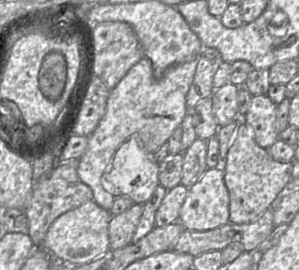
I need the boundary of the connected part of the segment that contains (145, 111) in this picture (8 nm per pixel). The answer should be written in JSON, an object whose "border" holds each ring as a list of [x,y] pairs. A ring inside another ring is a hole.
{"border":[[[143,56],[142,59],[136,63],[128,72],[127,74],[120,80],[120,82],[110,90],[108,99],[107,99],[107,104],[106,104],[106,111],[105,114],[103,115],[103,117],[100,119],[97,127],[95,128],[95,130],[89,135],[88,137],[88,145],[87,145],[87,149],[84,152],[84,154],[79,158],[79,164],[78,164],[78,168],[77,168],[77,174],[79,176],[79,178],[81,179],[81,181],[83,183],[85,183],[87,186],[90,184],[93,188],[94,188],[94,192],[92,190],[93,193],[93,201],[99,205],[100,207],[106,209],[106,210],[110,210],[114,199],[116,198],[116,196],[112,195],[111,193],[107,192],[101,183],[101,177],[102,175],[109,169],[110,165],[111,165],[111,160],[112,157],[114,155],[114,153],[116,152],[116,150],[119,148],[119,146],[126,141],[128,138],[130,137],[137,137],[138,141],[140,142],[141,146],[149,153],[149,154],[154,154],[163,144],[167,143],[170,136],[172,135],[173,131],[180,127],[181,122],[184,118],[184,116],[187,114],[188,112],[188,108],[186,105],[186,96],[187,93],[189,91],[189,88],[191,86],[191,83],[194,79],[194,75],[195,75],[195,71],[196,71],[196,67],[197,67],[197,58],[185,61],[183,63],[180,63],[176,66],[170,67],[166,73],[164,74],[164,76],[160,79],[155,79],[153,76],[153,65],[152,62],[150,61],[150,59],[148,59],[147,57]]]}

